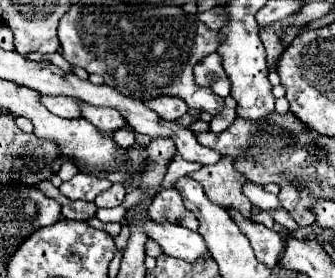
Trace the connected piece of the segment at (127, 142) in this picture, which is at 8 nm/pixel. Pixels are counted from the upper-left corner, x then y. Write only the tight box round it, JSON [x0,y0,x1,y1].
[114,129,134,149]

